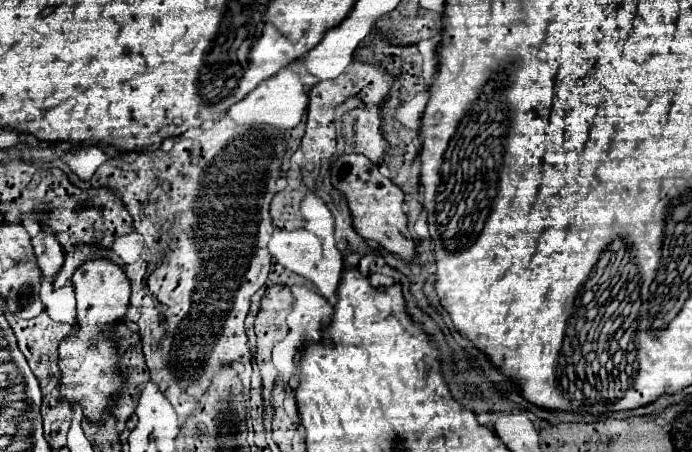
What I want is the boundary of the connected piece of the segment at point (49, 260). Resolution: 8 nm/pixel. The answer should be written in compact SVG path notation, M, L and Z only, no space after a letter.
M42 229L32 239L32 247L38 259L38 267L42 269L42 277L54 277L60 271L64 259L64 249L58 243L56 235L52 235L52 231Z

